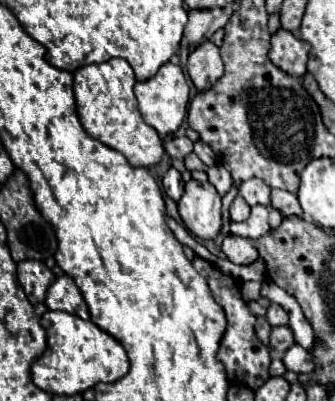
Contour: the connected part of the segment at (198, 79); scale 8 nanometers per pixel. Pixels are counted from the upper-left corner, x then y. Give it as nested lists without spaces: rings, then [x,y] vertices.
[[[212,41],[200,43],[188,57],[188,75],[198,89],[208,89],[224,73],[220,49]]]

